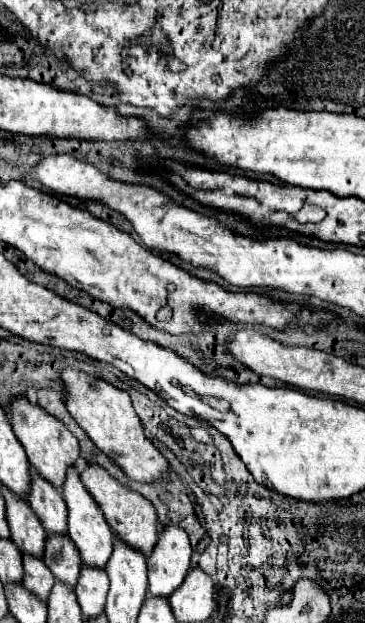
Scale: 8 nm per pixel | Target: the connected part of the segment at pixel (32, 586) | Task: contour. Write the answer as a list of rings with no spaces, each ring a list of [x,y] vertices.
[[[23,558],[23,568],[25,568],[23,586],[31,594],[35,594],[43,602],[47,602],[47,598],[51,594],[51,588],[55,584],[55,578],[53,578],[51,570],[45,566],[45,562],[41,558]]]

